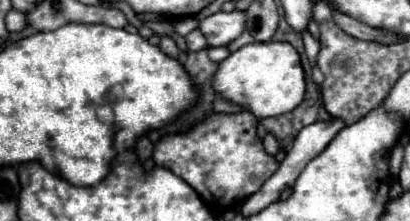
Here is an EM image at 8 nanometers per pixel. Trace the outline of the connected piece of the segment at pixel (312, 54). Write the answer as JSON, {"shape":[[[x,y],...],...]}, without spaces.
{"shape":[[[305,31],[303,33],[303,43],[305,43],[305,51],[307,51],[307,57],[309,57],[309,61],[315,65],[315,59],[317,59],[317,53],[319,53],[319,49],[321,49],[321,43],[319,43],[319,39],[315,39],[309,31]]]}

